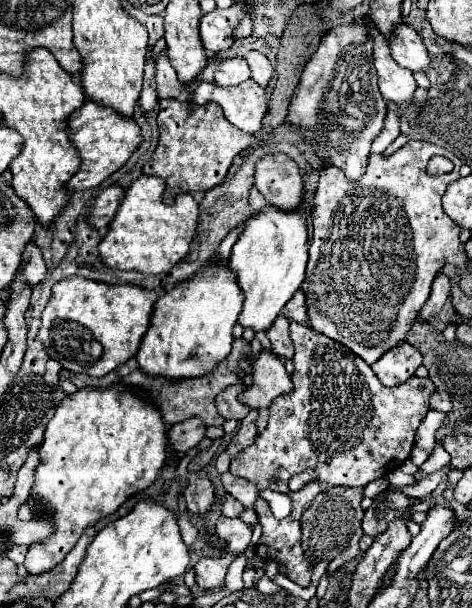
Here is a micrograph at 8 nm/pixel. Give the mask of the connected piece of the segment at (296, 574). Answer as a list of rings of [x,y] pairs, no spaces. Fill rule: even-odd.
[[[291,321],[291,339],[295,345],[295,371],[291,375],[295,389],[269,407],[267,429],[257,433],[255,441],[231,459],[229,471],[255,483],[257,489],[289,495],[293,511],[287,519],[275,519],[269,503],[257,497],[255,511],[263,533],[255,545],[255,553],[265,561],[275,561],[279,567],[285,567],[285,571],[279,573],[293,583],[309,587],[313,569],[301,547],[299,521],[303,511],[313,503],[317,493],[329,487],[365,487],[369,481],[387,475],[407,461],[415,443],[415,431],[427,413],[427,401],[435,385],[429,377],[411,377],[397,387],[385,387],[361,357],[355,357],[345,345],[331,341],[303,323]],[[305,469],[315,469],[319,479],[291,493],[287,489],[289,477]]]

